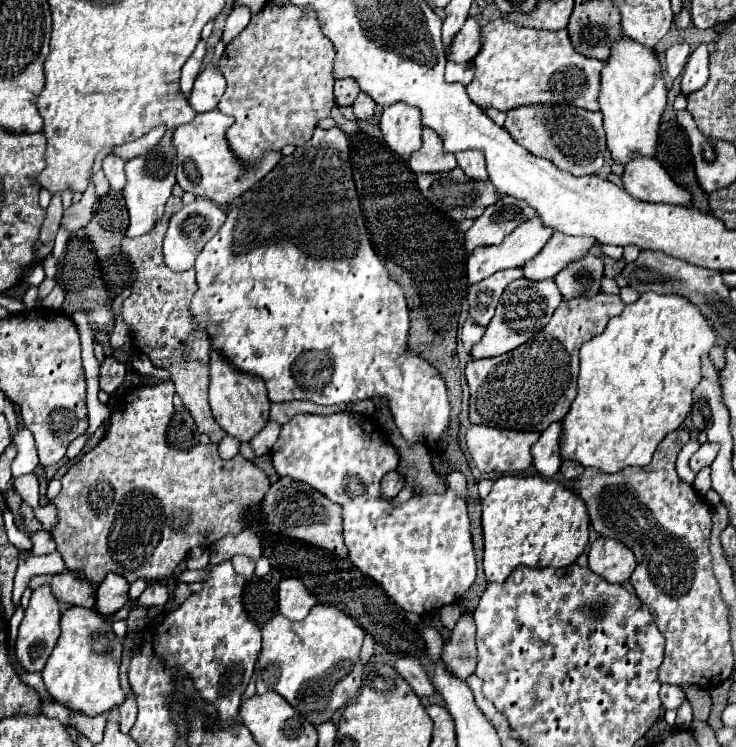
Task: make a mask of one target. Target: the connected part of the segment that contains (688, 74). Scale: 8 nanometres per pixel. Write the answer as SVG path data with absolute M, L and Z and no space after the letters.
M700 44L688 58L688 64L684 68L684 74L682 74L682 84L680 84L680 92L684 96L688 96L690 92L702 88L708 80L708 46Z

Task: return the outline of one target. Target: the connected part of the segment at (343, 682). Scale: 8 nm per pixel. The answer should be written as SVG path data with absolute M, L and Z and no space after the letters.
M318 604L302 622L292 622L282 614L276 614L262 628L256 692L278 692L290 702L290 706L318 726L318 722L332 718L340 706L360 692L362 664L358 654L362 648L362 636L364 630L334 606Z

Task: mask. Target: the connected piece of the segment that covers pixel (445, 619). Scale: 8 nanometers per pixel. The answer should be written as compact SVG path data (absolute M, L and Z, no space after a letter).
M448 604L448 606L440 608L440 620L443 626L450 631L455 627L461 614L462 610L456 604Z

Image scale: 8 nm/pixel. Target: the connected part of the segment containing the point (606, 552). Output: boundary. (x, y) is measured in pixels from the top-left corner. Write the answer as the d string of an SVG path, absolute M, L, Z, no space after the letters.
M600 536L588 552L588 566L594 574L606 578L608 582L622 584L628 580L636 568L636 558L628 546L620 540Z

